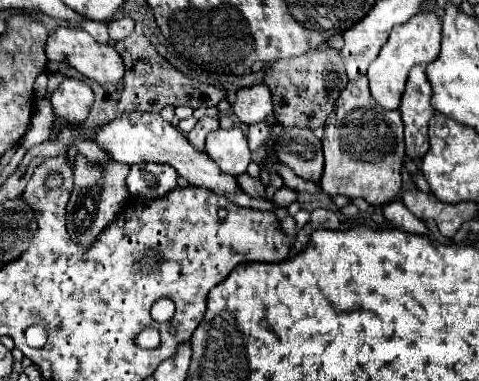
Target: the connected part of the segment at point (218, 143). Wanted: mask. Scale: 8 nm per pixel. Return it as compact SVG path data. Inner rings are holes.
M241 127L217 129L211 135L207 135L205 153L219 165L219 169L227 171L229 175L245 173L251 161L247 135Z

